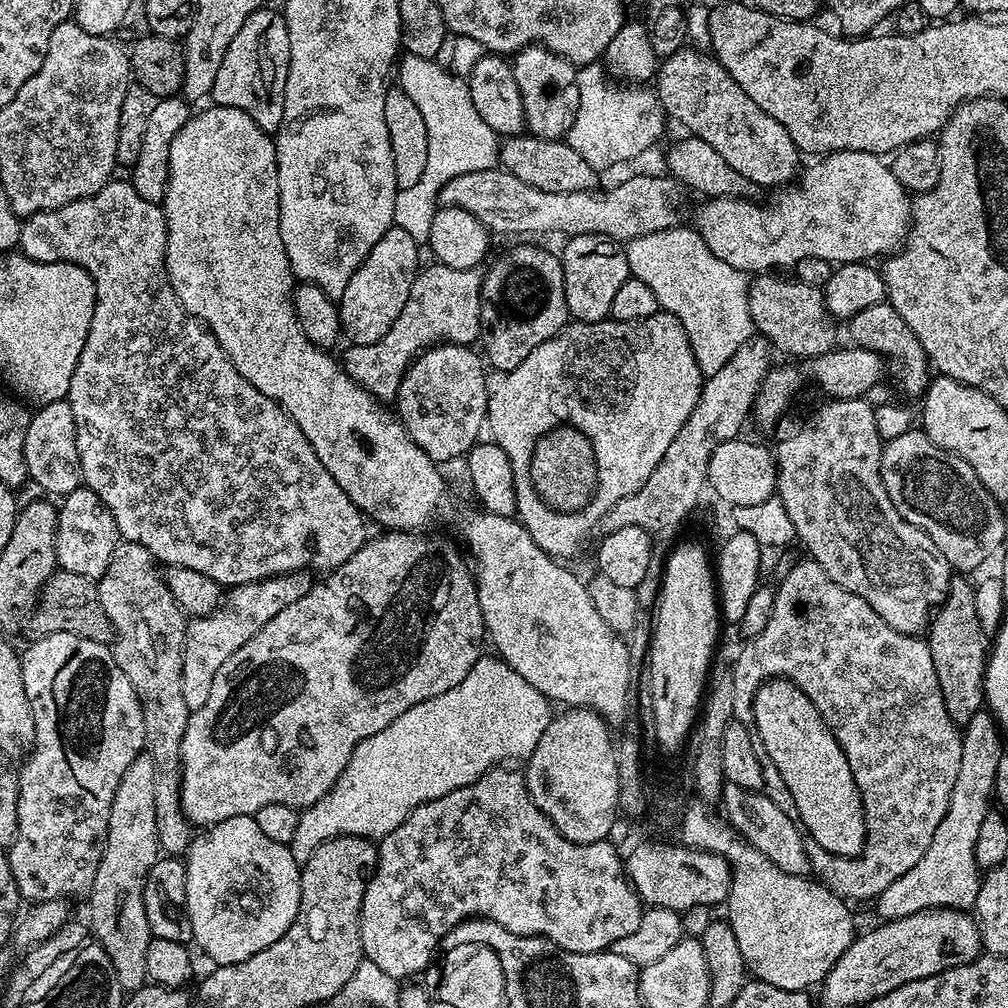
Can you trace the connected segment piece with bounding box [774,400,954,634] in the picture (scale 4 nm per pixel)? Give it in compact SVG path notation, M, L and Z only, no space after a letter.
M832 400L824 403L828 404L822 405L789 440L782 441L780 445L775 445L774 448L778 499L784 504L788 519L793 523L795 539L804 543L805 548L808 550L807 555L815 560L817 564L820 564L822 570L826 570L826 574L830 574L830 578L834 578L834 582L838 582L838 586L849 588L851 592L861 596L867 604L874 606L874 610L887 624L894 626L894 630L909 634L923 633L930 623L930 617L933 615L934 609L943 602L944 595L948 592L948 583L954 579L954 570L948 565L942 550L938 550L935 542L922 530L918 530L918 526L906 522L906 518L902 518L902 514L894 506L894 502L890 498L888 488L884 485L883 478L880 477L882 441L876 429L875 407L869 405L869 407L854 408L851 410L850 415L842 414L839 416L841 405L837 401Z

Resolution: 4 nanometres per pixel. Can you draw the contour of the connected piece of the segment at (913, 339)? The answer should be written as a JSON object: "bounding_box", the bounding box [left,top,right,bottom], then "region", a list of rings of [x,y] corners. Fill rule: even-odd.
{"bounding_box":[850,303,930,397],"region":[[[890,303],[875,304],[866,306],[866,310],[858,310],[850,321],[852,336],[857,345],[861,348],[874,348],[877,352],[887,357],[886,372],[890,377],[896,379],[896,384],[908,396],[919,397],[930,383],[930,361],[924,347],[918,342],[918,338],[906,326],[906,322],[894,310]]]}

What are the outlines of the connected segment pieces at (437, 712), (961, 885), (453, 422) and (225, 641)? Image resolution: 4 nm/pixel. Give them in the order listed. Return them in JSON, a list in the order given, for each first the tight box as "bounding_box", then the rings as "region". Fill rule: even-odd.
[{"bounding_box":[290,654,552,865],"region":[[[495,654],[481,655],[458,686],[446,690],[446,694],[438,694],[438,698],[418,702],[406,714],[394,718],[386,730],[378,730],[378,734],[366,738],[354,749],[336,785],[320,801],[300,812],[298,830],[294,830],[290,845],[294,858],[304,865],[323,840],[333,840],[336,836],[389,836],[418,805],[442,798],[450,790],[470,786],[470,782],[505,762],[523,761],[538,746],[542,730],[552,721],[551,707],[548,697],[526,682],[506,661]]]},{"bounding_box":[874,710,1006,921],"region":[[[987,710],[976,712],[964,726],[961,736],[962,757],[946,814],[914,869],[890,882],[890,886],[886,886],[886,890],[876,897],[874,907],[881,921],[900,919],[927,908],[968,910],[975,905],[982,876],[974,858],[974,843],[978,840],[983,819],[991,811],[998,765],[1000,758],[1006,754],[1006,748],[1002,746],[1003,737],[998,722]]]},{"bounding_box":[394,342,490,462],"region":[[[445,342],[425,348],[406,370],[398,386],[394,408],[410,438],[414,438],[432,460],[443,462],[459,456],[461,459],[481,439],[490,395],[484,368],[485,361],[475,347]]]},{"bounding_box":[182,571,313,713],"region":[[[307,571],[287,572],[284,576],[270,576],[267,580],[258,580],[255,584],[237,584],[227,589],[219,608],[215,608],[210,614],[198,616],[187,621],[184,629],[184,657],[182,658],[182,698],[186,698],[186,706],[189,713],[202,710],[202,705],[206,703],[206,698],[210,695],[210,686],[214,686],[214,674],[222,670],[222,665],[230,659],[230,654],[235,654],[237,650],[242,650],[274,614],[286,610],[290,602],[298,602],[302,594],[306,594],[312,589],[313,577],[308,577]]]}]

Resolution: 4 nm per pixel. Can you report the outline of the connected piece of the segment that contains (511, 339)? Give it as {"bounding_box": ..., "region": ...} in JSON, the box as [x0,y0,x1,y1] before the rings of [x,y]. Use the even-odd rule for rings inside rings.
{"bounding_box":[480,244,570,374],"region":[[[520,244],[490,264],[484,272],[480,291],[482,352],[487,363],[491,367],[493,364],[497,373],[503,374],[513,372],[530,350],[557,336],[569,323],[570,317],[557,253],[547,252],[536,244]]]}

